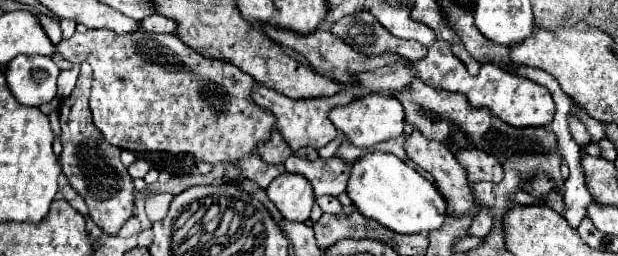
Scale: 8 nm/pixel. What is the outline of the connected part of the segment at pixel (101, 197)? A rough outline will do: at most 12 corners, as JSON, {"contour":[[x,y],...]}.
{"contour":[[80,65],[60,103],[60,165],[92,221],[116,235],[134,211],[120,149],[88,107],[92,67]]}

